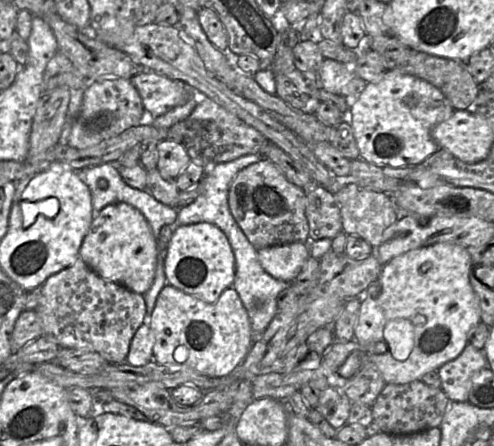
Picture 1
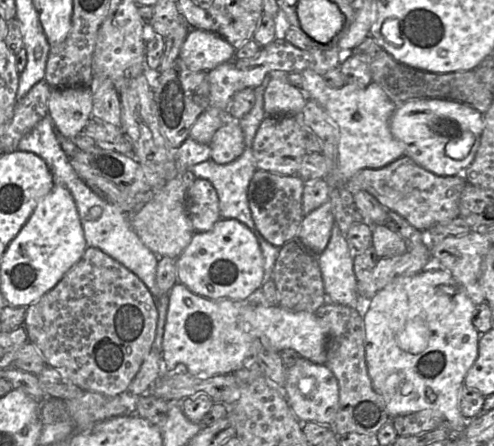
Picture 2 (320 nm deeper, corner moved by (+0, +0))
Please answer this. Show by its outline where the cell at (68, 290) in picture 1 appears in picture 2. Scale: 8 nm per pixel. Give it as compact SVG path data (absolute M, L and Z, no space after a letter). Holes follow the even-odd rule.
M87 246L81 259L63 276L63 278L37 301L26 307L25 328L28 341L38 349L47 365L55 368L69 378L82 390L96 392L107 396L115 396L128 390L129 385L138 373L143 361L153 349L158 320L157 300L144 282L120 262L98 248Z

